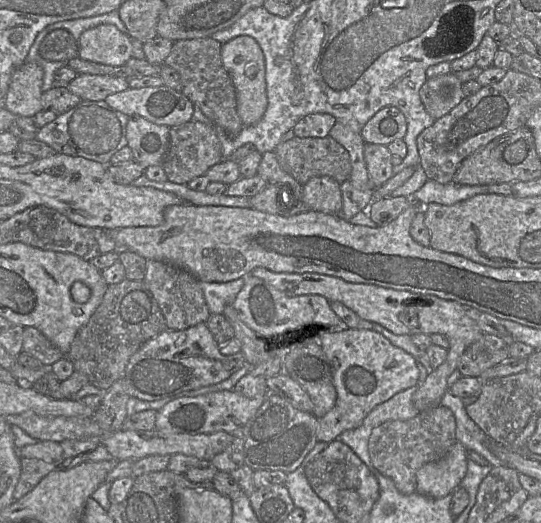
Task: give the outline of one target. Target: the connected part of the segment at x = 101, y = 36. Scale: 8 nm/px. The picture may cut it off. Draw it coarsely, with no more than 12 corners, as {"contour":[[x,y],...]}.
{"contour":[[115,25],[81,34],[79,57],[123,66],[131,38]]}

